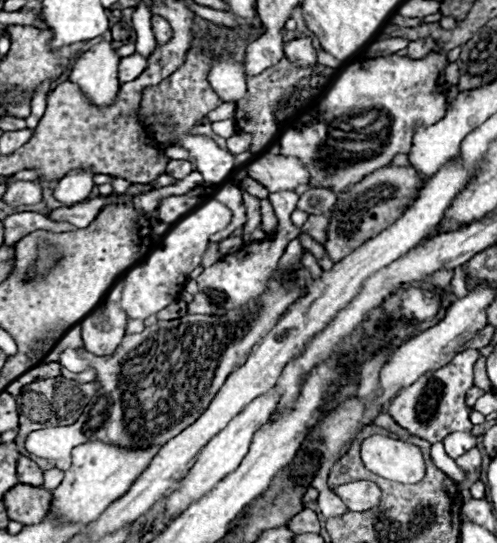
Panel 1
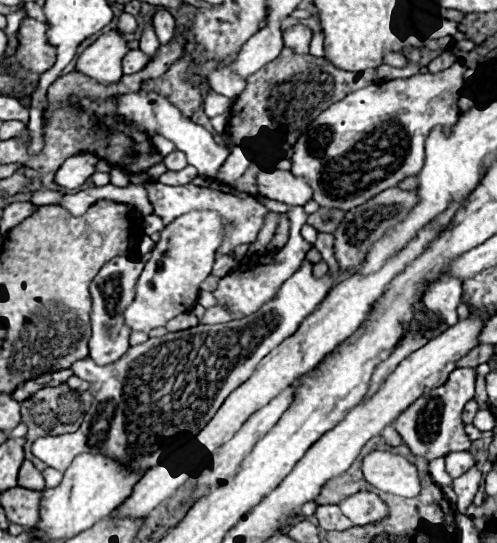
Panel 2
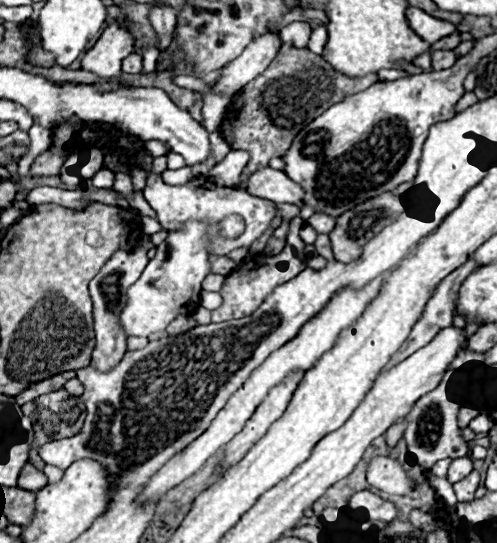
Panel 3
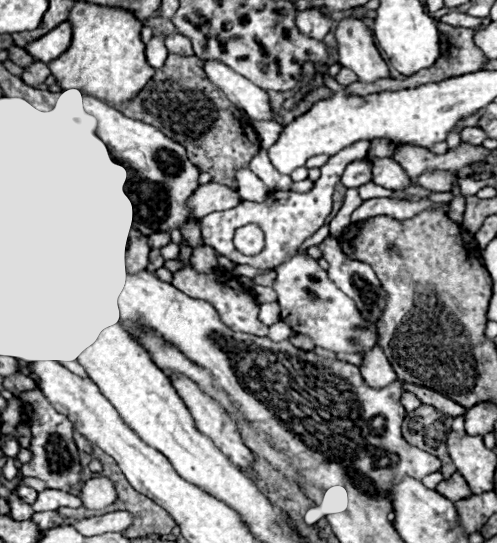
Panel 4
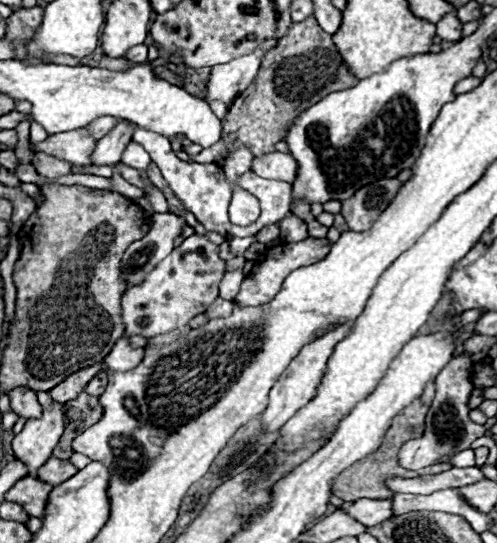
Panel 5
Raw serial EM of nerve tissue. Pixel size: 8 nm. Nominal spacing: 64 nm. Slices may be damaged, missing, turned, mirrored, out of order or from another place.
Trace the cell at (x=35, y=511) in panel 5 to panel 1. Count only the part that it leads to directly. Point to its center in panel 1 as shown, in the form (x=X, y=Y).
(x=27, y=504)

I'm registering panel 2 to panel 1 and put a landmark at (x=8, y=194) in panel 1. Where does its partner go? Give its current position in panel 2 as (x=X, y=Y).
(x=5, y=181)

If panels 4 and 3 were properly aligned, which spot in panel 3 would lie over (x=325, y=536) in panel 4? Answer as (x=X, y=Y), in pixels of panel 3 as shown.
(x=160, y=524)

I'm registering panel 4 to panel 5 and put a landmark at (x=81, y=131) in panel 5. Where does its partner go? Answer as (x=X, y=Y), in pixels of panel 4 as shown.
(x=408, y=150)

